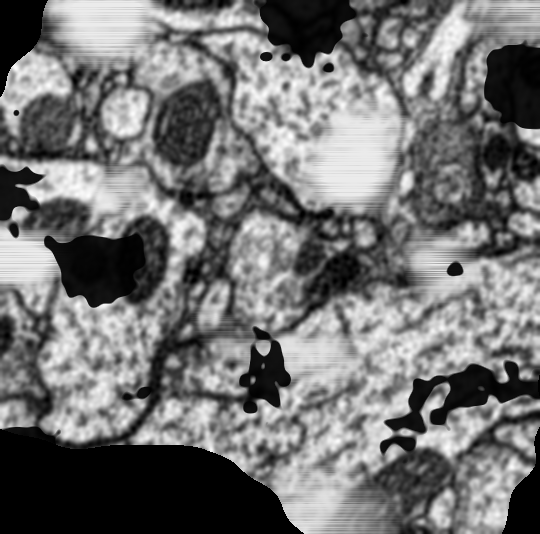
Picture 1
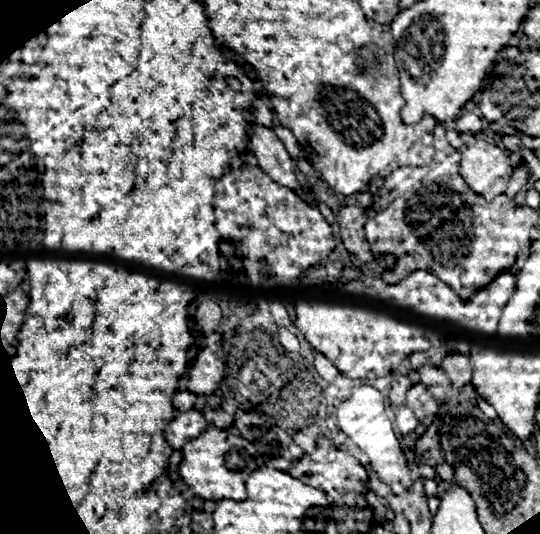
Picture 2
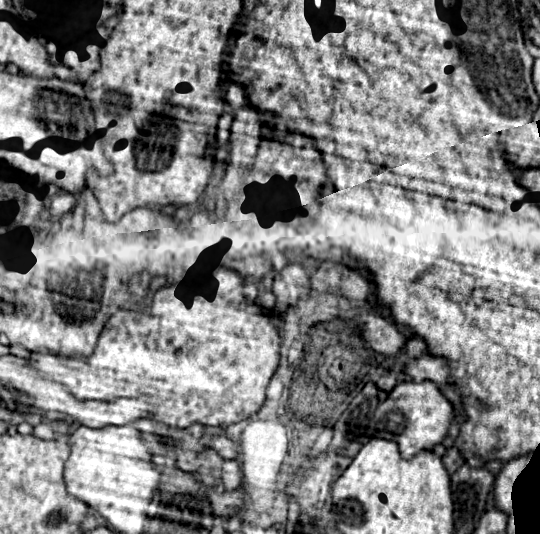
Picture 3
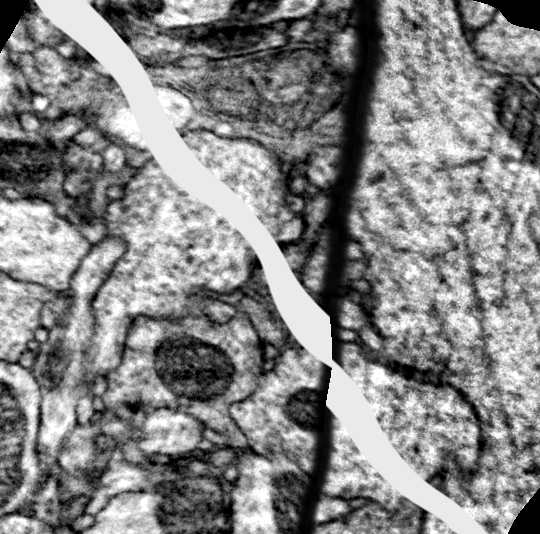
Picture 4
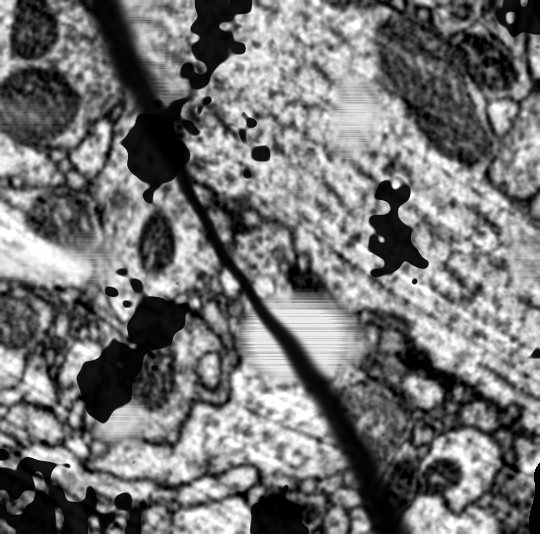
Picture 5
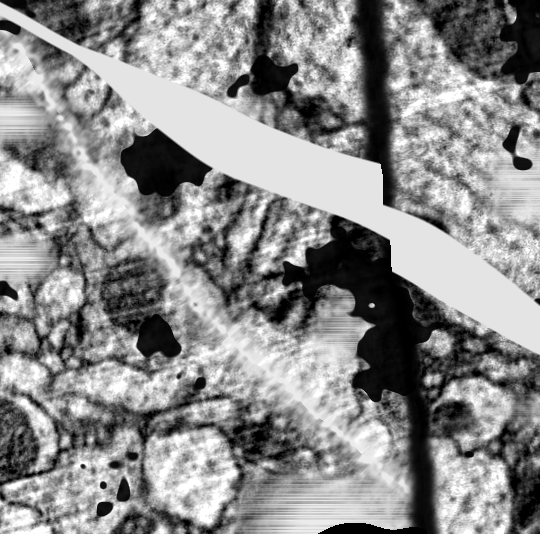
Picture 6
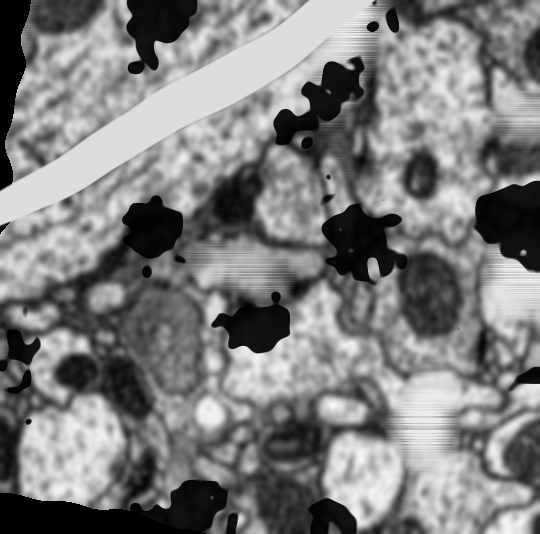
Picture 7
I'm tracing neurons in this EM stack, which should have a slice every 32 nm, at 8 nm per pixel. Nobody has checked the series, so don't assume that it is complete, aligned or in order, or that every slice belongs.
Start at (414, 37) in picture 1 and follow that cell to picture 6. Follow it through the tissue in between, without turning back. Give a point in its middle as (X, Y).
(330, 465)

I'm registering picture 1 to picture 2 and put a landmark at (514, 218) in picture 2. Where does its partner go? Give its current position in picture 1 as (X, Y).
(150, 62)

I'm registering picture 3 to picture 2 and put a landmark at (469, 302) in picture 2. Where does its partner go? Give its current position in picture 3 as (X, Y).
(87, 359)

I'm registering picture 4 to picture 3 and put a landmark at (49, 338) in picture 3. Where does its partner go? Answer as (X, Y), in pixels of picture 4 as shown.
(131, 361)

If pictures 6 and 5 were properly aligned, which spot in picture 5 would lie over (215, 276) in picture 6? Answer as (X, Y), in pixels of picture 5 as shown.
(212, 324)

